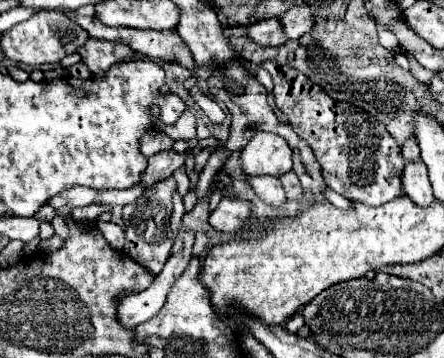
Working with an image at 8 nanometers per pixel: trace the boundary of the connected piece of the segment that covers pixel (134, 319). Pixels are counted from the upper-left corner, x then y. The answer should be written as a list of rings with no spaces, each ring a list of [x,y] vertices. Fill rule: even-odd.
[[[186,232],[184,236],[184,248],[168,258],[164,264],[162,272],[154,278],[150,288],[126,296],[120,306],[118,306],[118,324],[124,328],[136,328],[138,324],[150,320],[160,312],[160,308],[166,304],[166,296],[170,288],[174,286],[176,278],[184,272],[192,258],[192,244],[194,244],[194,234]]]

